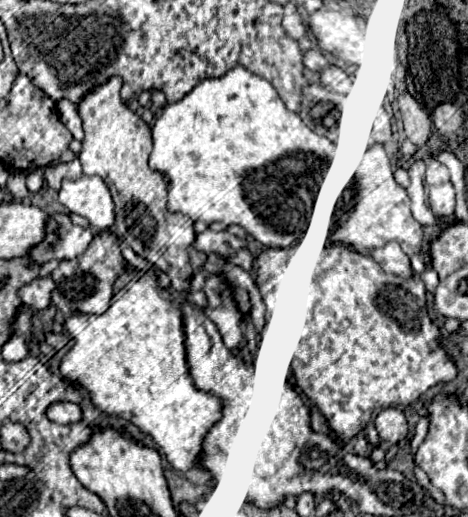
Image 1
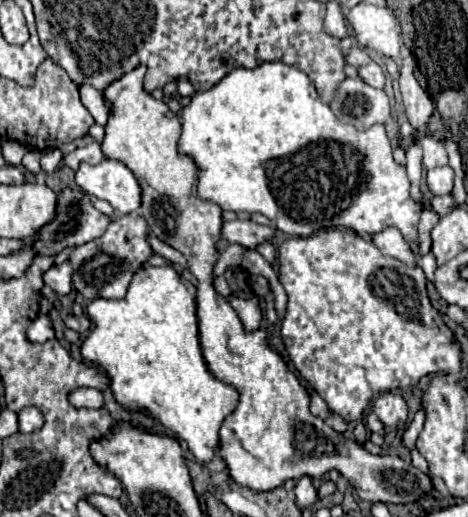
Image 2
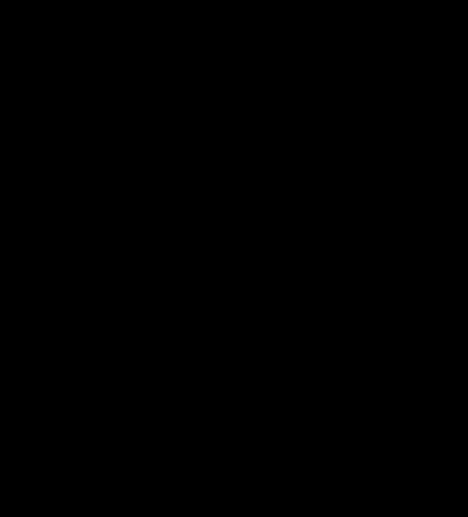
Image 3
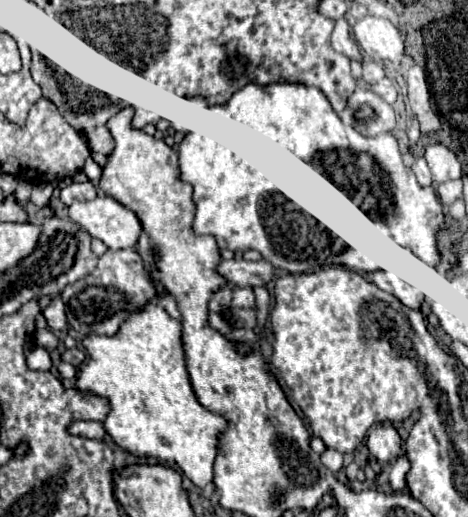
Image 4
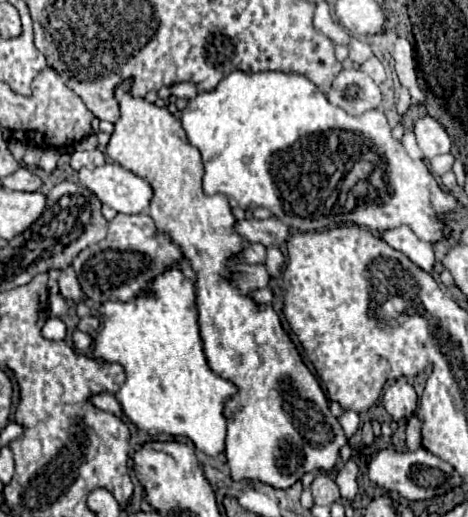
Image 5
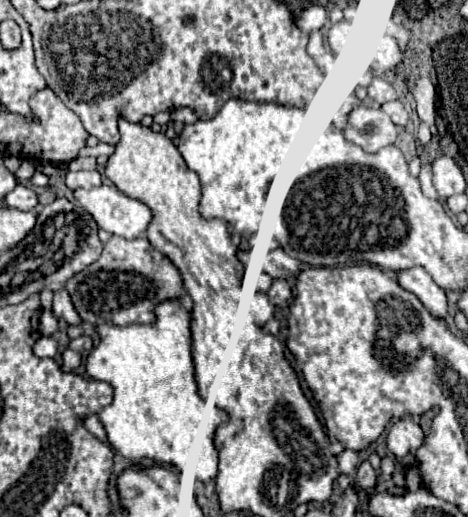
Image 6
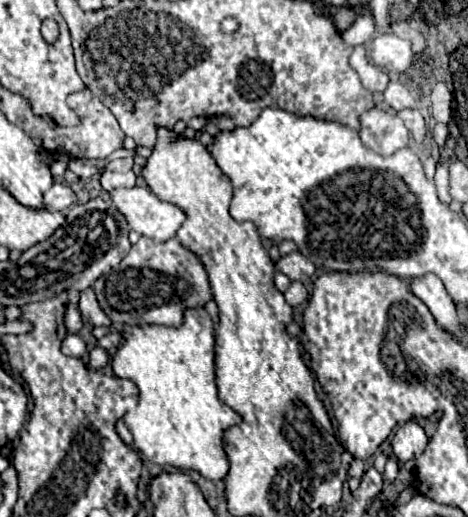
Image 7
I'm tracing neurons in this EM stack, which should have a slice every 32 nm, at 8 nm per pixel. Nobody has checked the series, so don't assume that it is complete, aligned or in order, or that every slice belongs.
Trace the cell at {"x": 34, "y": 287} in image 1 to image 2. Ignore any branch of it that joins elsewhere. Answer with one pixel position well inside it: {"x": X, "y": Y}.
{"x": 60, "y": 279}

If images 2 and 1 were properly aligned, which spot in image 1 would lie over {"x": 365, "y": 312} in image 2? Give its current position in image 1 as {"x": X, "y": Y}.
{"x": 370, "y": 329}

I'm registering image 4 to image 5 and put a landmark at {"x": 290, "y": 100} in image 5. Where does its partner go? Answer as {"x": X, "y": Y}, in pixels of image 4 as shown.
{"x": 304, "y": 116}

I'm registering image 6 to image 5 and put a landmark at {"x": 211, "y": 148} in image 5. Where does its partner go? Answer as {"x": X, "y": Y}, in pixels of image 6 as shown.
{"x": 207, "y": 173}

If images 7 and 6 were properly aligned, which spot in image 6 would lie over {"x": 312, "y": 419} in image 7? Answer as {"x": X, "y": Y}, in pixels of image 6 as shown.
{"x": 299, "y": 415}

